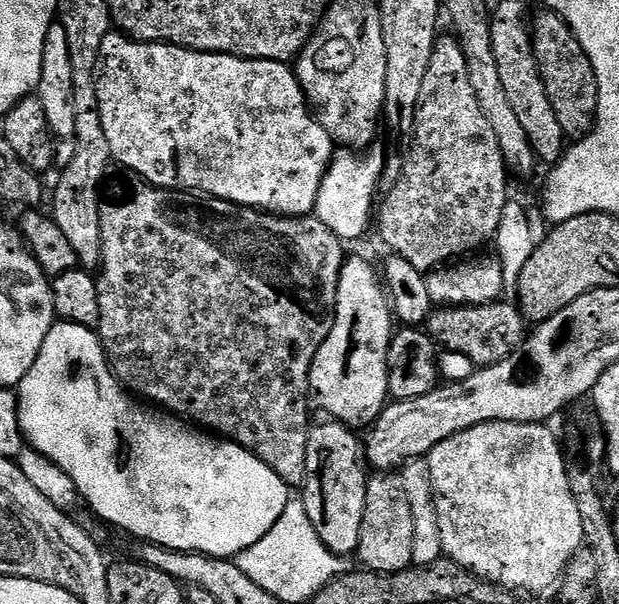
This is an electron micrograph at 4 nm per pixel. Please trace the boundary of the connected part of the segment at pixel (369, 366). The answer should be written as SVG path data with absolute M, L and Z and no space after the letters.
M347 257L338 277L336 292L336 312L332 332L328 332L328 340L320 344L320 352L316 352L316 360L312 360L310 369L310 394L318 401L323 415L333 421L351 428L369 428L382 415L388 405L390 389L388 388L388 352L390 339L396 333L396 322L392 317L392 303L384 289L383 279L374 271L374 266L366 258Z

